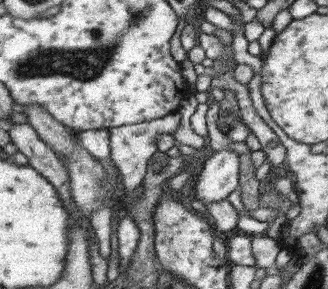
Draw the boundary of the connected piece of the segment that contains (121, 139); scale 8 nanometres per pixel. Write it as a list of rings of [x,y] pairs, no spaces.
[[[173,113],[154,121],[143,121],[143,123],[109,128],[111,150],[109,158],[118,169],[121,186],[126,191],[133,191],[142,185],[145,171],[147,171],[147,163],[150,162],[151,156],[158,150],[158,135],[160,133],[173,133],[179,127],[179,124],[181,124],[181,114]]]

